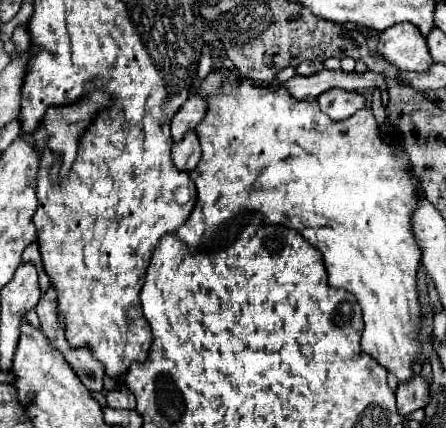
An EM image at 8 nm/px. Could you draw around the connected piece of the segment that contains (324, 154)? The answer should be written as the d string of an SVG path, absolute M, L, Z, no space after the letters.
M211 71L207 75L207 79L199 81L195 87L191 87L191 93L199 93L201 97L205 97L207 103L209 103L209 111L207 111L205 119L195 129L197 135L199 135L199 143L201 143L201 161L189 173L189 177L193 179L193 183L197 187L197 203L195 203L195 209L193 209L191 217L177 231L179 239L187 245L189 253L199 253L199 251L207 251L211 247L223 247L223 245L231 243L235 239L237 231L239 231L241 217L251 215L251 213L261 213L265 225L283 225L287 229L299 231L305 241L309 241L317 251L321 251L325 269L329 273L329 285L353 293L357 303L361 305L363 321L365 321L361 349L367 355L371 355L375 361L379 361L379 365L383 365L389 373L393 373L399 383L405 383L405 381L413 379L413 363L419 361L419 355L421 355L419 333L421 333L421 315L423 315L423 311L421 311L419 291L417 291L417 273L419 273L419 267L421 267L421 249L419 249L419 245L415 241L415 235L413 235L411 217L413 217L413 213L417 209L417 203L419 203L421 185L419 185L419 179L415 177L407 157L399 155L393 149L393 145L387 145L387 141L383 137L383 131L379 129L373 113L369 109L361 109L361 111L357 111L353 117L349 117L345 121L331 121L325 113L321 113L321 109L319 109L315 99L295 101L295 99L291 99L291 95L285 89L277 91L277 89L271 89L271 87L263 87L263 89L261 87L253 87L253 83L249 79L237 81L237 71L225 71L225 73Z

